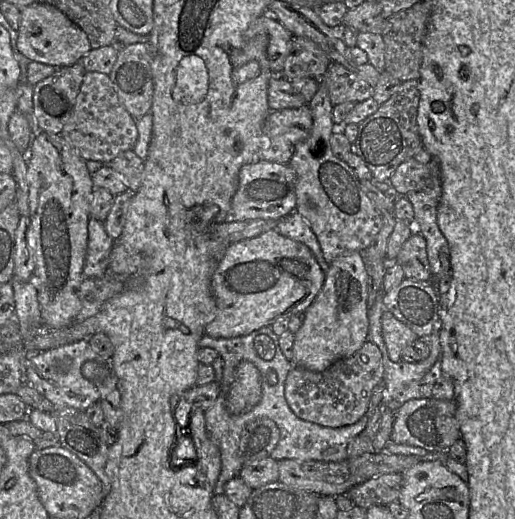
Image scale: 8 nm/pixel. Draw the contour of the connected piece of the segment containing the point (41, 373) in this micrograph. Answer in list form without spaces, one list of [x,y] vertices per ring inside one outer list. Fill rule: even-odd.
[[[88,339],[49,349],[26,359],[26,380],[47,398],[56,410],[72,407],[86,411],[101,397],[97,385],[86,379],[81,371],[83,364],[89,360],[106,361],[92,349]]]

